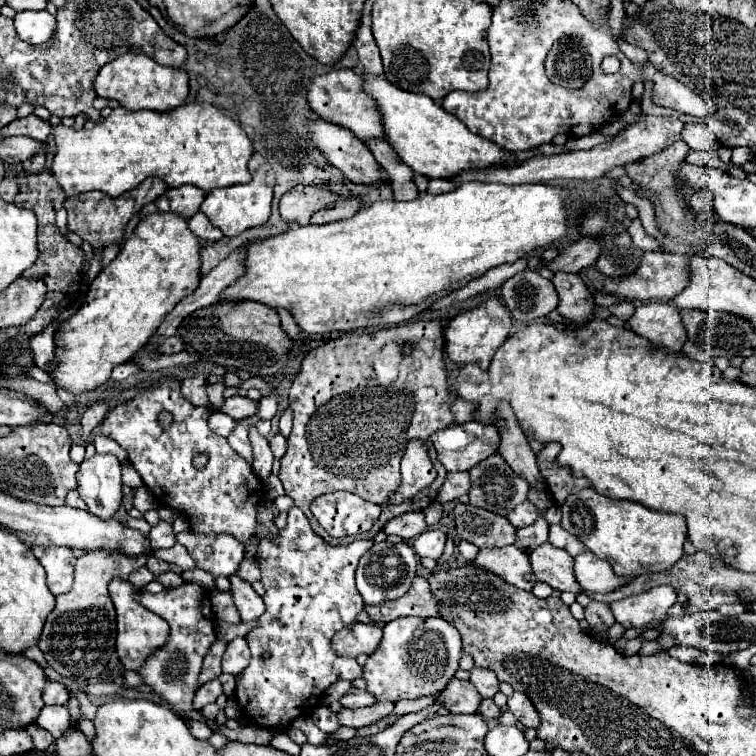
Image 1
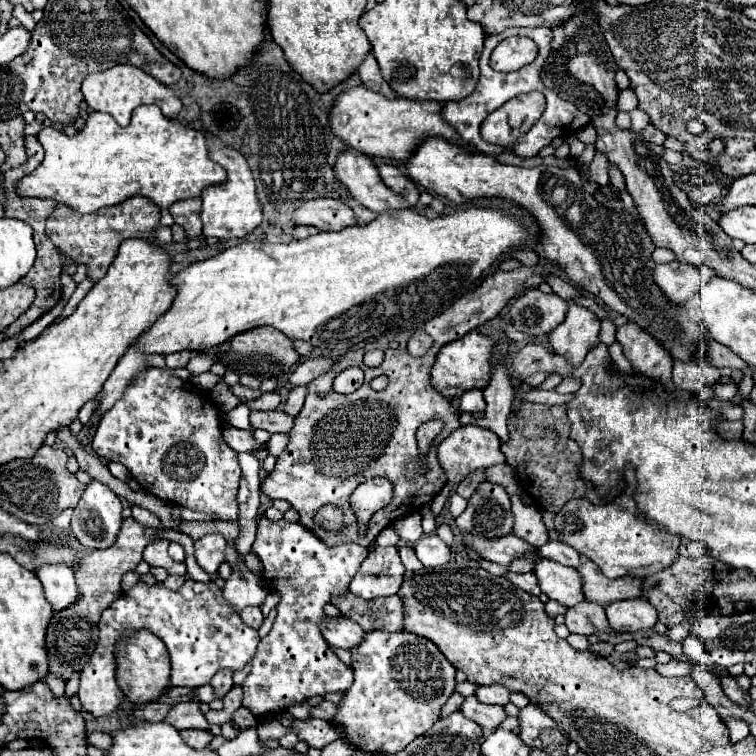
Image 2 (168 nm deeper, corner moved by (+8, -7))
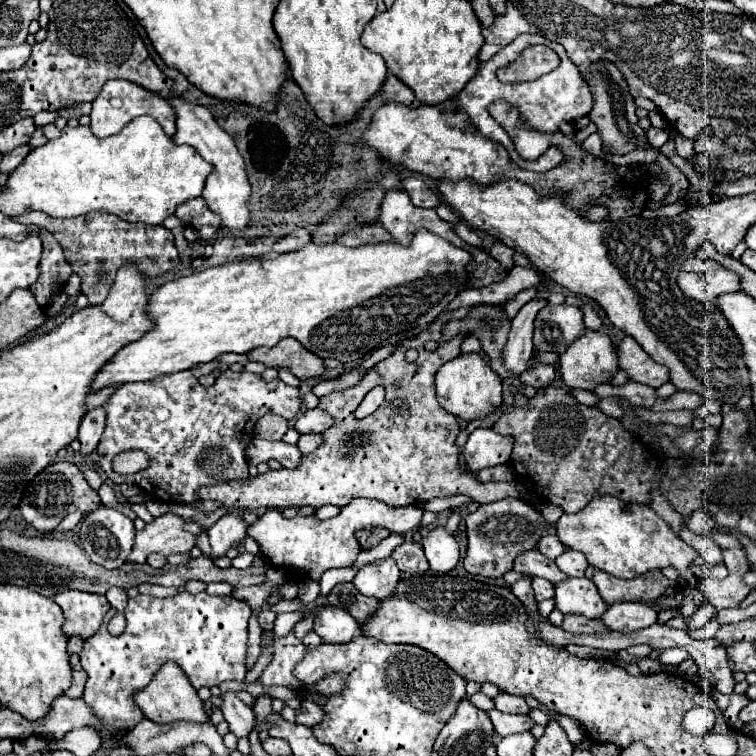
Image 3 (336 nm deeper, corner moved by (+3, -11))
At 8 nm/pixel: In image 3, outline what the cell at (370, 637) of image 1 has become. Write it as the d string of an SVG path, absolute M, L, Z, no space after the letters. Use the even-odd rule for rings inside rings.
M321 606L315 614L313 630L321 636L323 642L343 644L355 636L361 636L361 626L357 620L337 606Z

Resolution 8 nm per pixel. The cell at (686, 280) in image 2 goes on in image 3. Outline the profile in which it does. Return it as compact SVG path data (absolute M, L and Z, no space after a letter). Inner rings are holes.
M709 270L707 274L693 274L693 272L681 272L679 274L679 288L699 300L715 304L715 300L721 294L739 292L741 290L741 278L739 274L731 270Z

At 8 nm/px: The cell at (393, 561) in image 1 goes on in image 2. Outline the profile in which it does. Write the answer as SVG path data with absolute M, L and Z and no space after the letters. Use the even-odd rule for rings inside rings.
M376 546L360 564L350 582L350 592L372 600L378 596L392 596L400 590L404 578L404 564L400 562L396 546Z

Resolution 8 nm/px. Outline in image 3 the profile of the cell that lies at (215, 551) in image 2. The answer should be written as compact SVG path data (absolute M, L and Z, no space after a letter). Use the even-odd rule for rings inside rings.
M229 512L223 514L209 530L209 540L211 540L211 554L209 558L219 558L223 556L229 548L233 548L237 542L243 542L247 536L249 524L243 520L241 514Z

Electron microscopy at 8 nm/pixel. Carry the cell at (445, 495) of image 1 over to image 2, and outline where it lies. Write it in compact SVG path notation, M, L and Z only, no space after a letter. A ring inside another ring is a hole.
M478 470L478 472L472 472L472 474L468 474L458 486L456 486L456 494L460 494L462 498L470 498L472 496L472 492L478 488L478 484L480 482L484 482L486 478L484 478L484 470Z

